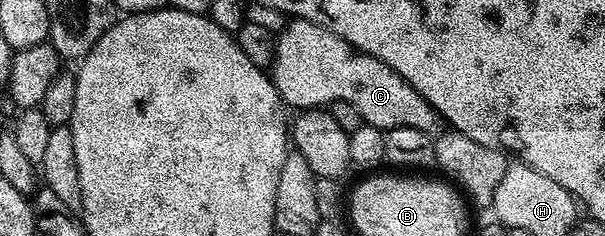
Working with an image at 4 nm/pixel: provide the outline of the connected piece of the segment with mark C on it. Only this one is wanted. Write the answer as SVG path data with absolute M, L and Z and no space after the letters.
M299 18L288 23L292 24L286 25L275 37L276 53L270 65L270 75L276 93L289 109L320 108L341 100L350 102L350 106L354 106L354 110L362 114L365 124L372 124L375 128L422 130L433 138L440 135L442 131L440 115L432 109L430 102L426 102L426 98L422 98L422 94L418 94L418 90L414 90L414 86L407 84L390 66L386 66L378 58L368 56L365 52L353 50L341 36L336 36L321 24Z

